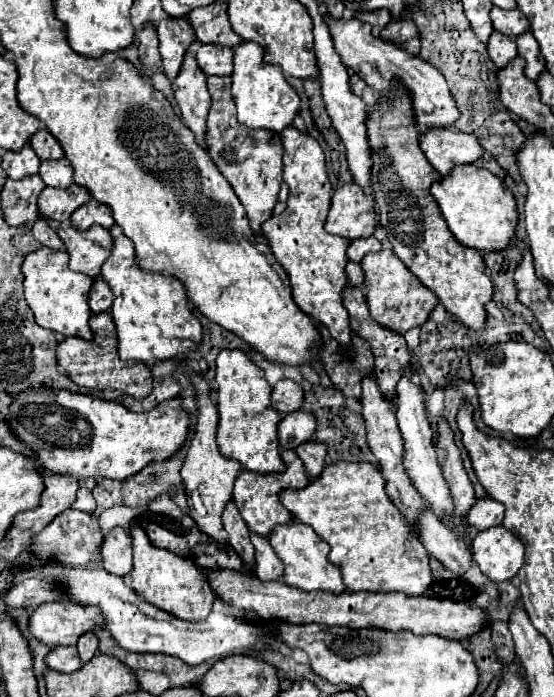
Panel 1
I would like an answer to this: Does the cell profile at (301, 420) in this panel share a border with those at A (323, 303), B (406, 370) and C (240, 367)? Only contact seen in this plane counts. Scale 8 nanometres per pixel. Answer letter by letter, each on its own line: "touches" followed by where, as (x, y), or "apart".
A: apart
B: apart
C: touches (277, 432)

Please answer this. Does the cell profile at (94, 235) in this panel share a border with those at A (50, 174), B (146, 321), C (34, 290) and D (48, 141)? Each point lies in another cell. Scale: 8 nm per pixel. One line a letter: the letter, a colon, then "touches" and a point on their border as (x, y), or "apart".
A: apart
B: touches (108, 258)
C: touches (75, 271)
D: apart

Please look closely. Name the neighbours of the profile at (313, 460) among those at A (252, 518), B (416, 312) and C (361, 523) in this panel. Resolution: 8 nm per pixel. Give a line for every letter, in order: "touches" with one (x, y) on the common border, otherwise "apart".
A: touches (303, 464)
B: apart
C: touches (321, 473)

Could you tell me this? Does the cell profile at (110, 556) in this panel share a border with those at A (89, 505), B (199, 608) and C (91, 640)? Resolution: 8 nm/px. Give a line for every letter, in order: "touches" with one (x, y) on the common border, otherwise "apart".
A: apart
B: touches (131, 548)
C: apart

